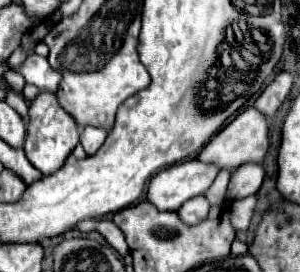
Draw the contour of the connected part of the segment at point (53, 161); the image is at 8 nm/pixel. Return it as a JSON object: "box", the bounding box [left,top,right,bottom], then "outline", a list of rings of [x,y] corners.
{"box":[23,91,81,175],"outline":[[[39,91],[39,95],[31,101],[29,117],[31,121],[27,125],[27,139],[23,145],[25,155],[33,167],[37,167],[43,175],[49,175],[55,169],[59,169],[65,163],[67,155],[75,149],[75,145],[79,143],[81,127],[65,109],[59,107],[57,95],[53,91]]]}

